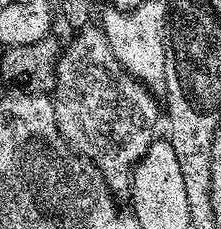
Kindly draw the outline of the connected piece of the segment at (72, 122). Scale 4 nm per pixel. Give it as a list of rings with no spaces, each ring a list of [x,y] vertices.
[[[87,25],[75,35],[78,36],[70,44],[65,44],[57,61],[57,81],[52,92],[57,127],[62,139],[73,148],[75,154],[96,165],[109,190],[115,195],[124,195],[130,190],[130,176],[135,164],[155,140],[154,131],[158,119],[160,123],[160,105],[155,101],[155,94],[120,65],[101,26]]]

